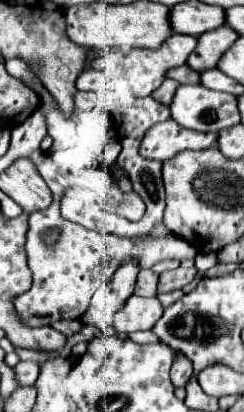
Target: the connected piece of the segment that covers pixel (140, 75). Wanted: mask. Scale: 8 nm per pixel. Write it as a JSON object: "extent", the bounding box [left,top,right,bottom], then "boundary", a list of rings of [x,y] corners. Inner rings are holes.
{"extent":[121,33,197,97],"boundary":[[[173,33],[159,49],[133,49],[121,61],[125,77],[137,97],[147,97],[167,79],[167,71],[179,67],[195,51],[197,39]]]}

